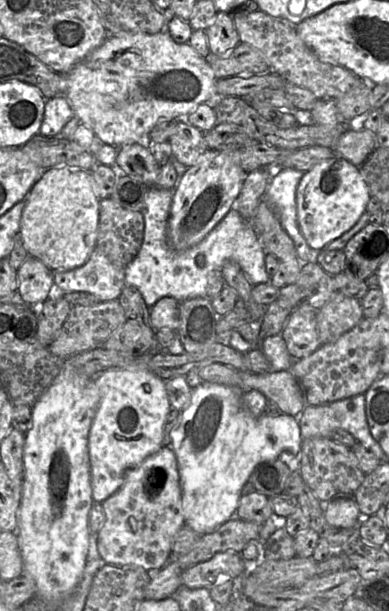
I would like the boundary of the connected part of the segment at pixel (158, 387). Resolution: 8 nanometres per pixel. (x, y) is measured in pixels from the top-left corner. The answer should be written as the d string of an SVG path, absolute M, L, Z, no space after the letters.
M108 369L94 378L99 392L99 402L89 434L89 458L91 465L92 499L103 503L123 485L126 474L138 467L148 457L156 454L162 447L163 428L170 409L165 380L148 369Z

